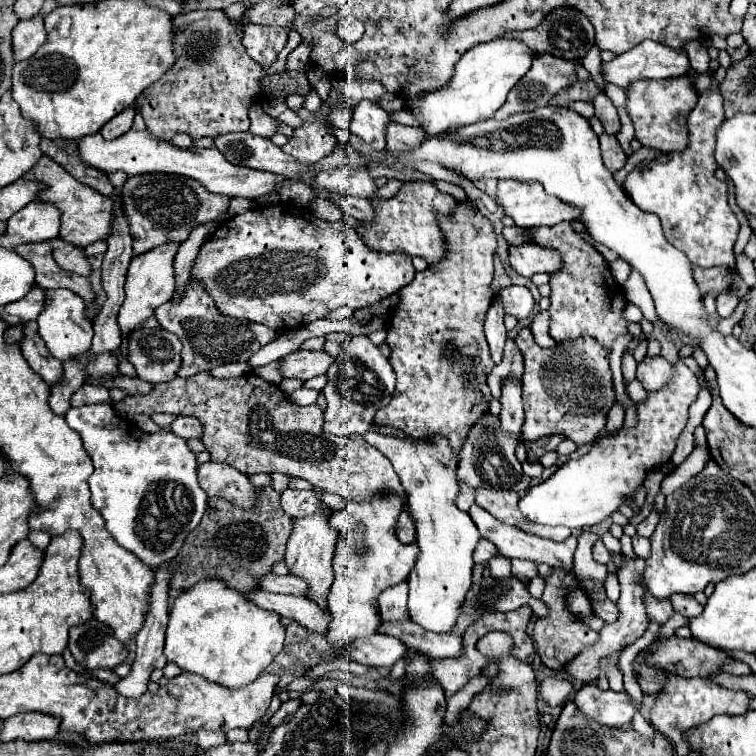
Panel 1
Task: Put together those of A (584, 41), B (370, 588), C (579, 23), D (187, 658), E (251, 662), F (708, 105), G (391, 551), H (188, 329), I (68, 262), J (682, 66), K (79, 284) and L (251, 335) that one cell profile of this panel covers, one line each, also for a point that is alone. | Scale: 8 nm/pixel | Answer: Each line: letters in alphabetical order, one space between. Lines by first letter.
A C
B G
D E
F
H L
I
J
K

